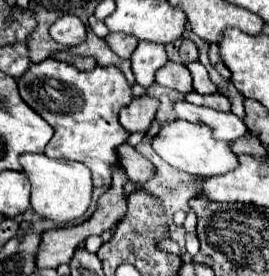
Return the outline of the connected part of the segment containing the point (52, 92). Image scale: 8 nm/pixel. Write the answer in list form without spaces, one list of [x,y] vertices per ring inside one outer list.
[[[45,59],[41,63],[33,63],[17,83],[21,99],[33,111],[37,111],[55,131],[45,147],[45,155],[87,165],[93,175],[93,187],[111,185],[111,169],[119,165],[117,147],[129,139],[129,131],[121,127],[117,115],[133,99],[131,87],[125,81],[121,69],[95,67],[91,71],[79,71],[69,63]]]

